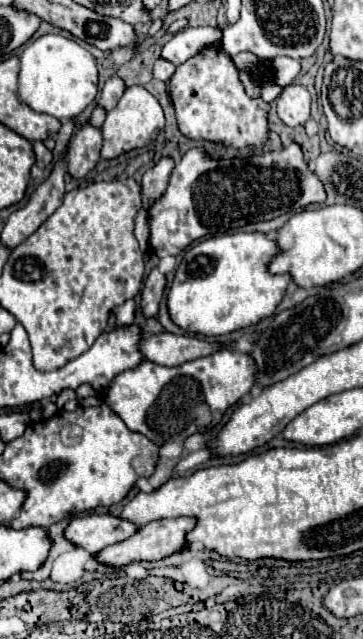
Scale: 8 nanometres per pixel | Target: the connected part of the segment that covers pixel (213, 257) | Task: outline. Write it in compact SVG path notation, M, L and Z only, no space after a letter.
M262 232L216 234L184 252L168 292L170 318L186 332L222 336L258 324L276 312L290 284L290 274L270 274L268 264L280 254L278 242Z

